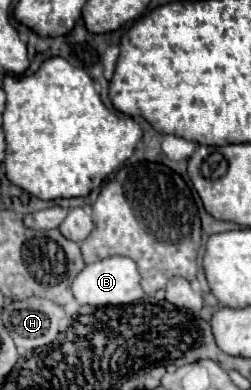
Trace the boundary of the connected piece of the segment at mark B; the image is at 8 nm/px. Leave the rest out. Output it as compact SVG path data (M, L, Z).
M109 256L99 262L87 264L77 278L73 280L73 296L79 304L91 304L91 306L107 306L107 304L131 304L145 296L141 288L141 274L137 270L137 264L127 256Z

